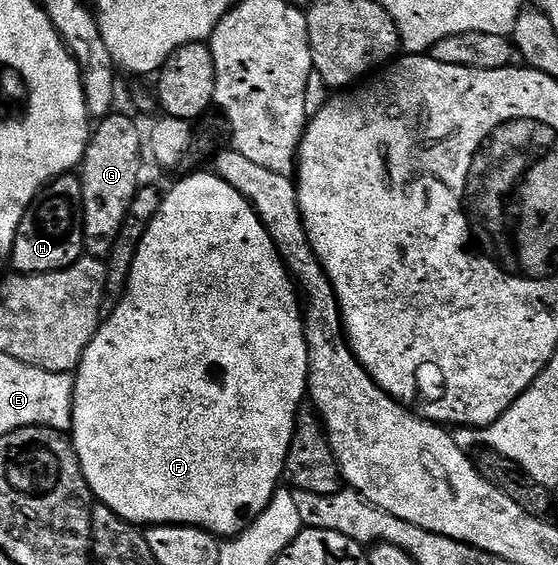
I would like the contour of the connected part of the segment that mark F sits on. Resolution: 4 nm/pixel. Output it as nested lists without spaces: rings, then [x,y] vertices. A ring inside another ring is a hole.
[[[213,172],[191,174],[188,178],[181,179],[171,191],[166,191],[163,194],[163,203],[157,212],[157,216],[153,216],[145,236],[139,241],[139,247],[127,277],[127,288],[123,291],[123,297],[119,300],[119,307],[110,316],[104,317],[98,332],[95,333],[89,344],[89,348],[85,348],[83,358],[79,361],[79,369],[74,371],[73,377],[75,379],[75,394],[73,395],[73,412],[71,413],[71,428],[69,431],[71,444],[75,447],[75,454],[79,457],[81,464],[81,472],[85,476],[92,495],[102,505],[113,508],[113,512],[117,512],[117,516],[121,516],[131,525],[140,528],[148,526],[199,526],[205,532],[214,534],[216,538],[226,540],[234,538],[245,528],[249,528],[249,524],[253,524],[253,520],[257,520],[257,516],[261,516],[261,512],[265,512],[265,508],[269,508],[275,491],[280,489],[283,465],[287,459],[289,444],[295,431],[295,416],[304,405],[305,395],[307,394],[307,341],[303,335],[301,299],[295,289],[295,283],[291,281],[291,275],[287,273],[283,261],[279,258],[279,249],[273,244],[273,240],[263,227],[263,221],[257,216],[255,210],[239,192],[229,184],[225,184],[225,180],[221,180]]]

